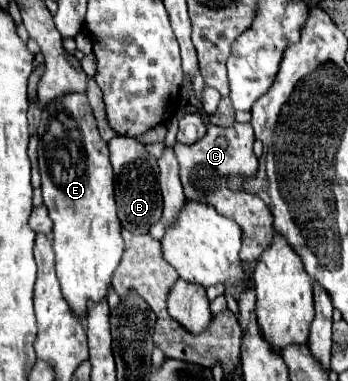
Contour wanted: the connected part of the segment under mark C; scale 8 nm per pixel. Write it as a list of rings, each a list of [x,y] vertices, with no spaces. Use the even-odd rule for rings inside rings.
[[[234,123],[230,127],[218,127],[208,125],[206,135],[192,145],[176,143],[174,153],[180,163],[180,179],[184,185],[184,195],[188,199],[196,201],[208,201],[216,207],[216,211],[232,221],[238,223],[242,229],[242,249],[240,249],[240,261],[252,263],[262,257],[262,251],[270,247],[274,231],[272,231],[272,213],[268,211],[266,203],[248,193],[234,193],[226,185],[228,175],[242,175],[252,177],[258,169],[258,159],[252,151],[254,143],[254,131],[250,123]]]

